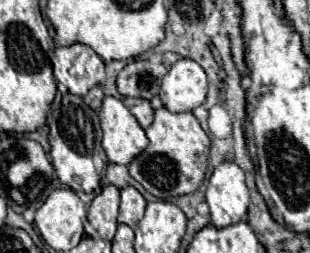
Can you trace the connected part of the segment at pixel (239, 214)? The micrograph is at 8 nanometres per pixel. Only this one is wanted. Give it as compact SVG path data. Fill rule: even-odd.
M224 161L214 169L206 187L214 227L228 227L246 217L250 195L244 179L244 171L236 163Z

